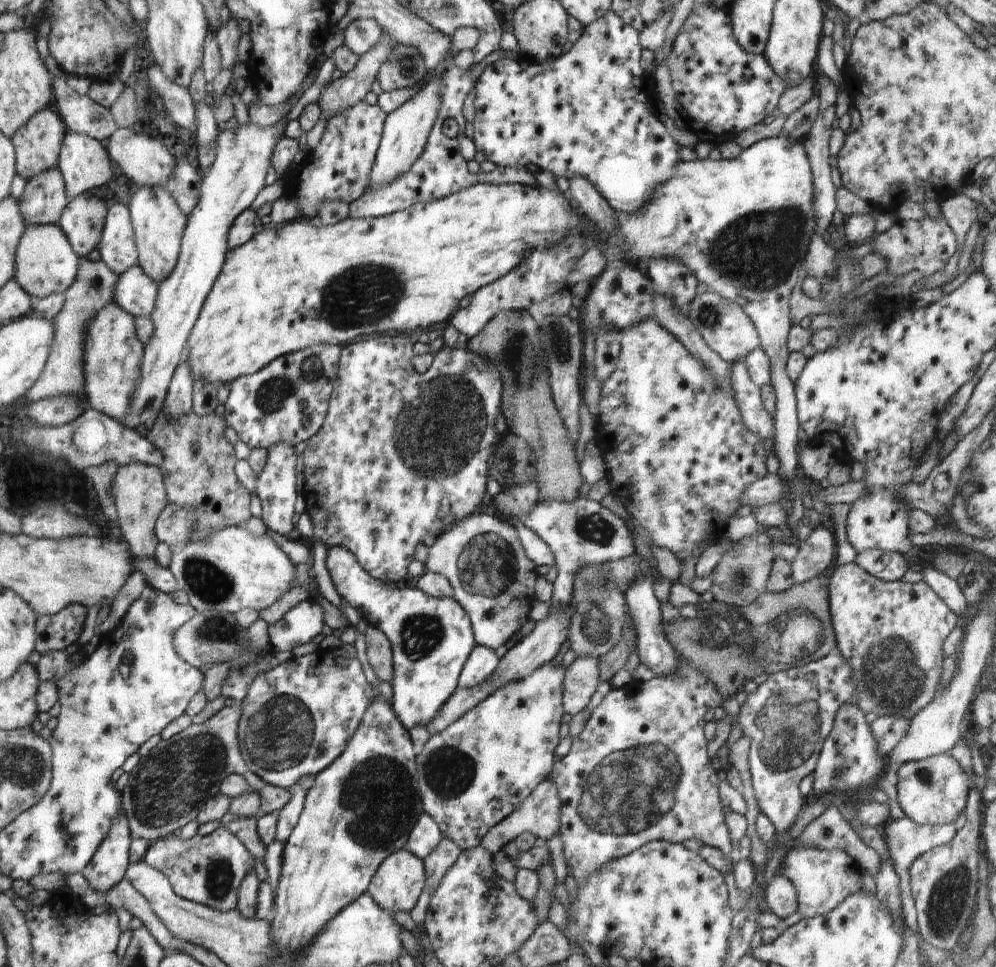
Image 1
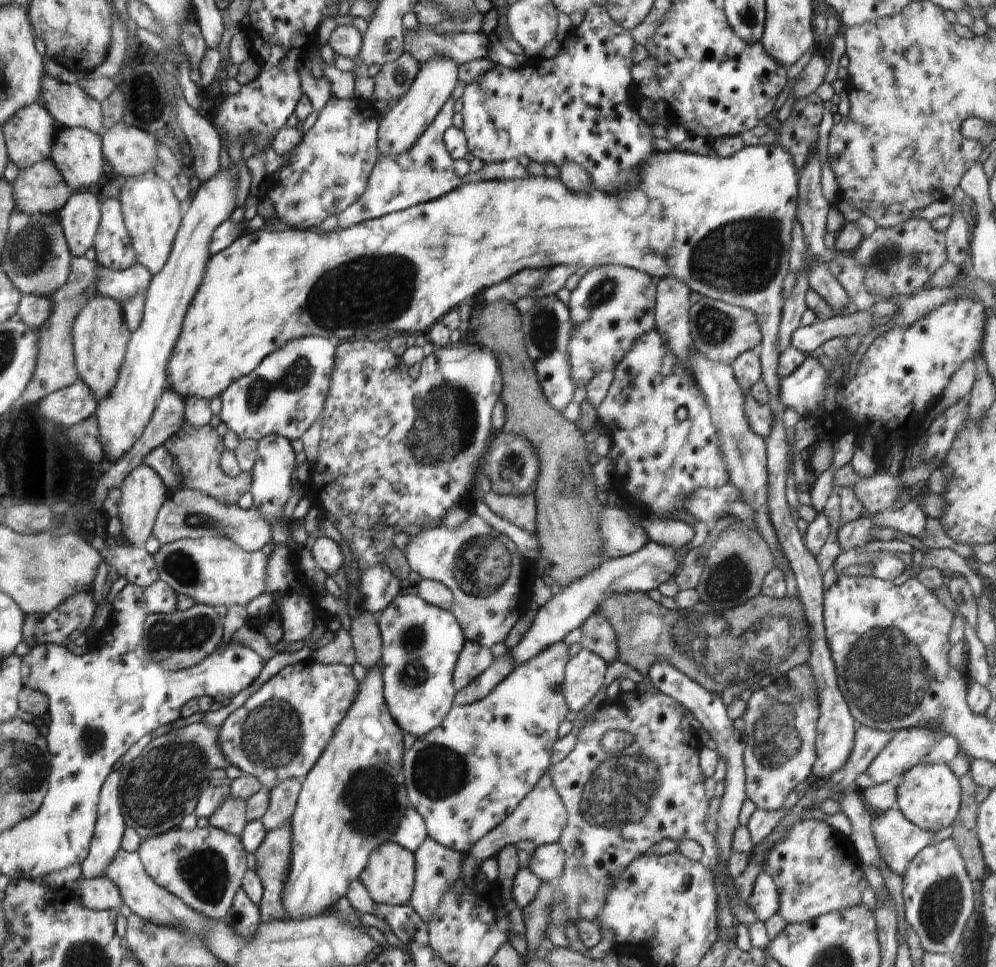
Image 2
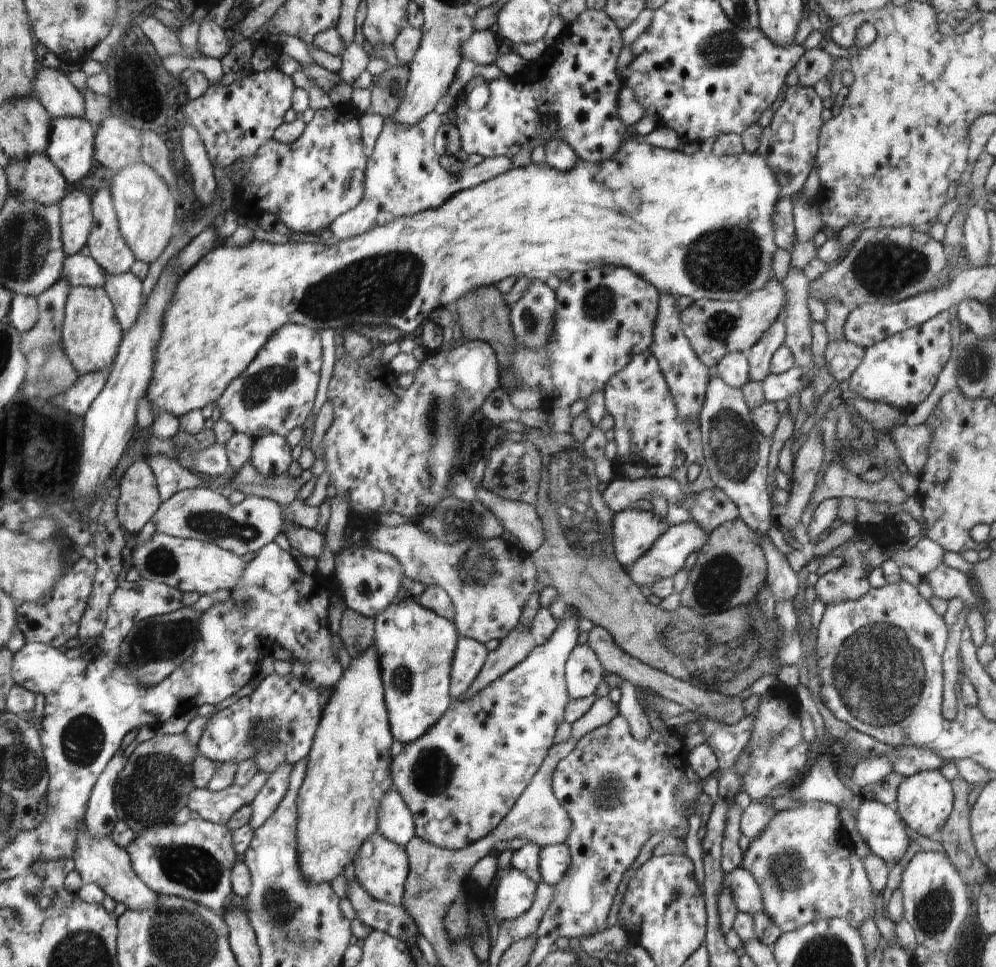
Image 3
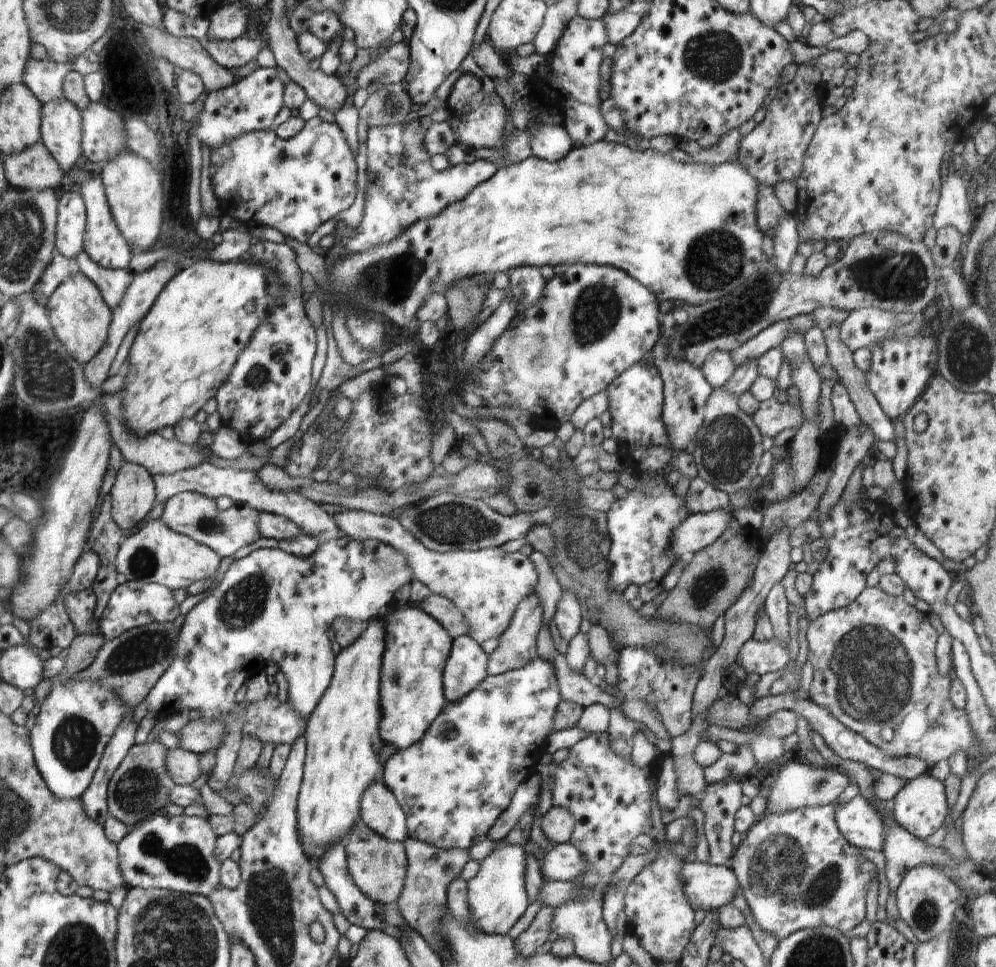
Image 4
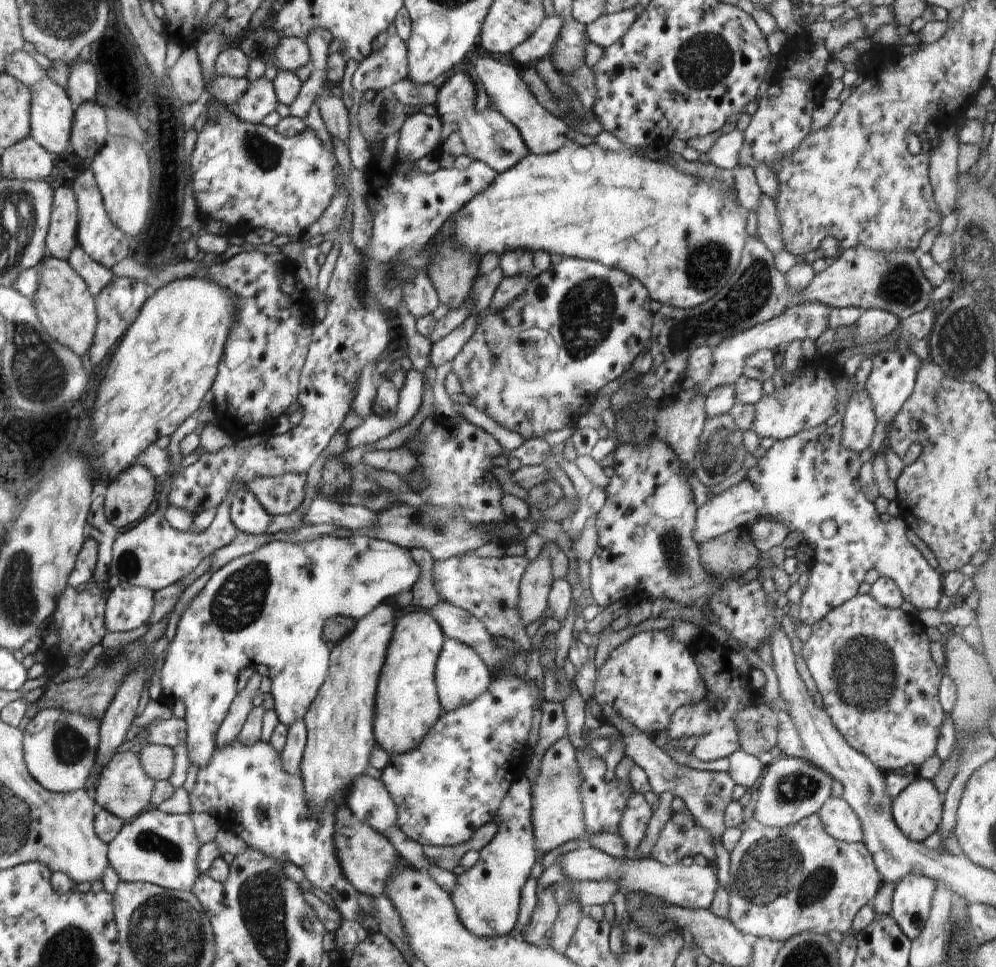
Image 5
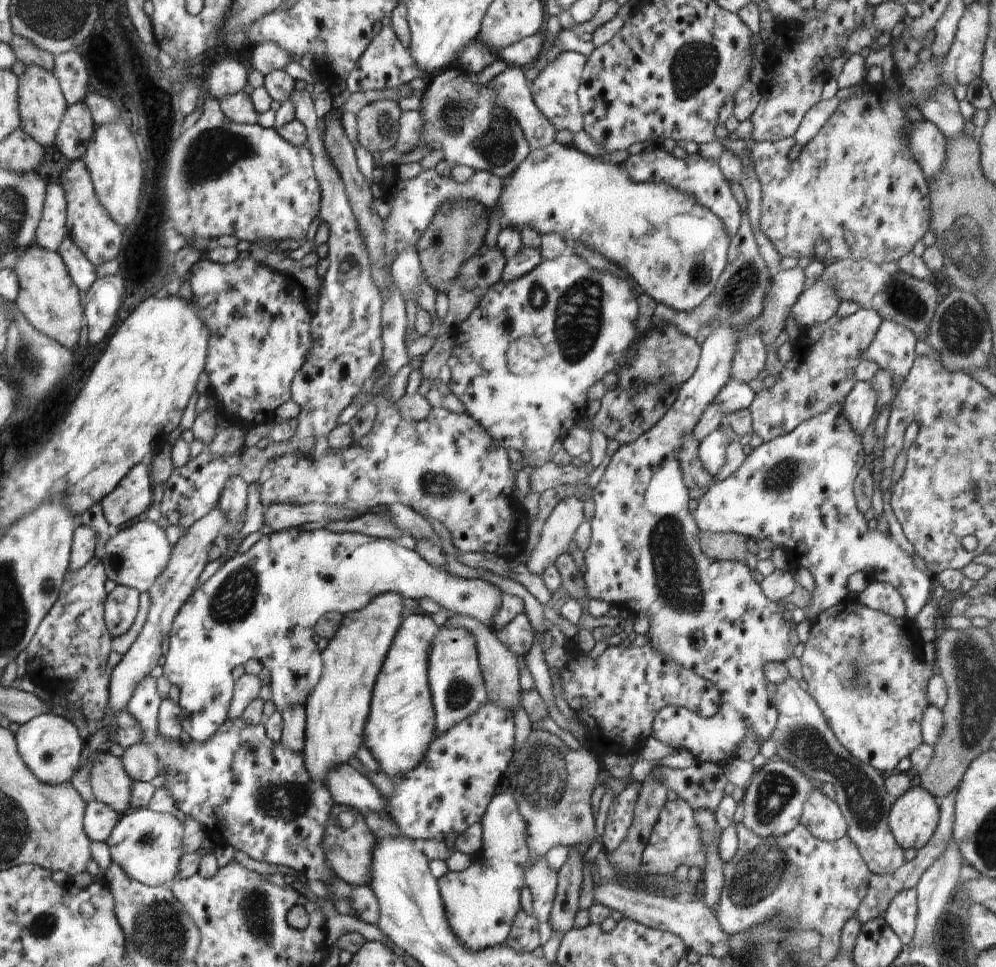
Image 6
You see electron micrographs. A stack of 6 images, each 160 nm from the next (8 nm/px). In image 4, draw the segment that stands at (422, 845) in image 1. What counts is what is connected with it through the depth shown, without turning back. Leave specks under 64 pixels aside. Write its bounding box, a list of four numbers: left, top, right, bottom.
[359,781,408,843]

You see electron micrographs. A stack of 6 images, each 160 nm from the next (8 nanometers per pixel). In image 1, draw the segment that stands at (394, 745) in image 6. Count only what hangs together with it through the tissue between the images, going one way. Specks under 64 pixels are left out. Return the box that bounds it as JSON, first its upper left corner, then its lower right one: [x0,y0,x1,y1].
[326,546,476,729]

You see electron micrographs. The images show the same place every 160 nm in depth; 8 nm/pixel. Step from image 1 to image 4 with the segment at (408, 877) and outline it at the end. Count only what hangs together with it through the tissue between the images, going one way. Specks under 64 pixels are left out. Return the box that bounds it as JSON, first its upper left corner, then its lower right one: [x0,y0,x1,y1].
[345,817,407,903]

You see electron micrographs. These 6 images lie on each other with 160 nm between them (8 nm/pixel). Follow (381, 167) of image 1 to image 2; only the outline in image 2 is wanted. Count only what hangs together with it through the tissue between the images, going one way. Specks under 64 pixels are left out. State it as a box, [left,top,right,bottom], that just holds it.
[377,55,457,156]

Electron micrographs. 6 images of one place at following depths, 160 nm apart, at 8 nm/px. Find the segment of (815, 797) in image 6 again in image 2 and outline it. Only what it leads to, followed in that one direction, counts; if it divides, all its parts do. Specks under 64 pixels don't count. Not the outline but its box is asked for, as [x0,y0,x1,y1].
[873,809,935,875]

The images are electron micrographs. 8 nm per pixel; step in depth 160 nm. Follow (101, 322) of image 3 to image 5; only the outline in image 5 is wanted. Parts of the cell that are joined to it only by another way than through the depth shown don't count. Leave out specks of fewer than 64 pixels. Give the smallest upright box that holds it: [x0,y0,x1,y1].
[33,255,98,359]

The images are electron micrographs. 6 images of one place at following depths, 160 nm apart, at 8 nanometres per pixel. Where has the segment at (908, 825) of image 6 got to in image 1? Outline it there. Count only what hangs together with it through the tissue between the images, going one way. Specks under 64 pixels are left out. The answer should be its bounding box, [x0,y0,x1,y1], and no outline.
[893,753,972,826]

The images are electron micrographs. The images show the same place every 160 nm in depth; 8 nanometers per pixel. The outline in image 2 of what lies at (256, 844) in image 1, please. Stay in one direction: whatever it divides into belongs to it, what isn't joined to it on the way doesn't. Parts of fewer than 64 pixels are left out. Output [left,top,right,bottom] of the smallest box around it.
[208,794,248,836]

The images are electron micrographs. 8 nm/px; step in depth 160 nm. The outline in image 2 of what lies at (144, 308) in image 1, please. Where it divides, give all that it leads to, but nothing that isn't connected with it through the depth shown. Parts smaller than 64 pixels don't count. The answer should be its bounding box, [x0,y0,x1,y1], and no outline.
[97,264,153,303]

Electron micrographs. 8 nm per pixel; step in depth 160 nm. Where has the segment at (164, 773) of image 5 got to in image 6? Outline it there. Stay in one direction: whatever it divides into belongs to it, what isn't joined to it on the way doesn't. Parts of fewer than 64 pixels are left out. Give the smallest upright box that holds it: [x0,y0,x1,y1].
[122,743,160,782]

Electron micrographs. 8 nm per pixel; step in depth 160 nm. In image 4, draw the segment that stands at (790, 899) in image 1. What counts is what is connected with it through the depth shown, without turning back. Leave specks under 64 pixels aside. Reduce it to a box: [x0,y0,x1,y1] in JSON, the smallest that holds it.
[679,862,739,911]

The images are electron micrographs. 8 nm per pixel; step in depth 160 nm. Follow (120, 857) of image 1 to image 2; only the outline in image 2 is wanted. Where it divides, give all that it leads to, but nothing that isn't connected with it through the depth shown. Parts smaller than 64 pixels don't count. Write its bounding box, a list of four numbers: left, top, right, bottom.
[80,771,126,879]

